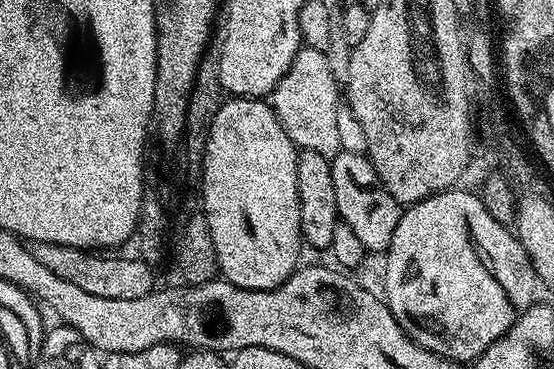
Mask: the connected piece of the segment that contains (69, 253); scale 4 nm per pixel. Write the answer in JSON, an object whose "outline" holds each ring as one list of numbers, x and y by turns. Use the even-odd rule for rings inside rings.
{"outline":[[49,242,35,243,32,248,35,258,64,280,77,284,78,288,91,292,94,296,107,299,132,300,148,295,155,289,154,274,146,264,145,259,124,259,121,256,102,255,70,245,50,244]]}

